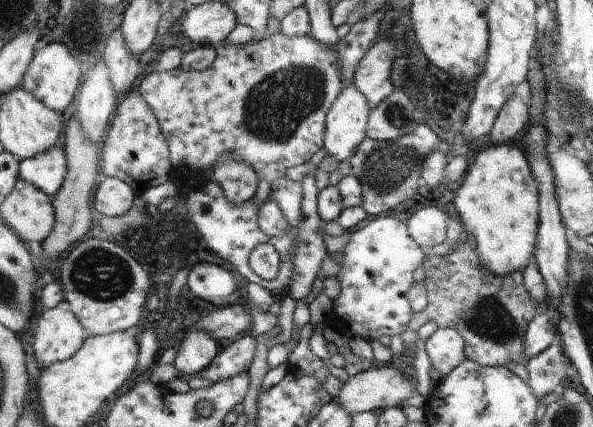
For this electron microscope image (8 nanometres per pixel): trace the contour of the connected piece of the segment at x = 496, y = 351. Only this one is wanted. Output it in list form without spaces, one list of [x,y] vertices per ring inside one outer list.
[[[467,243],[444,256],[428,256],[421,266],[427,303],[424,310],[410,316],[410,330],[416,332],[424,322],[434,322],[437,328],[455,330],[464,340],[465,358],[486,368],[526,362],[524,331],[537,309],[524,290],[521,271],[514,270],[504,276],[490,274],[480,264],[476,250],[472,250]]]

